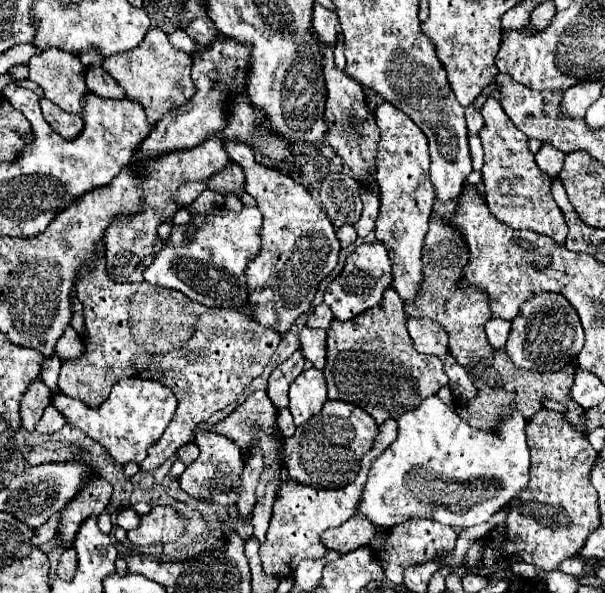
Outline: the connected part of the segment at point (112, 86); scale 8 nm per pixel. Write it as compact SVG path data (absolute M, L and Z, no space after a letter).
M89 68L87 70L87 86L91 88L91 92L95 90L95 94L99 94L99 96L125 98L125 90L103 68Z

